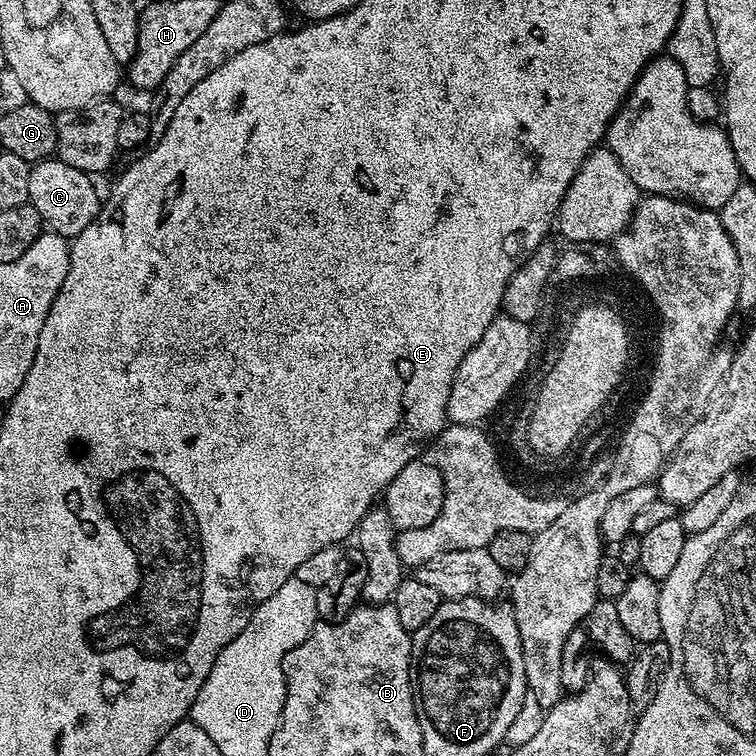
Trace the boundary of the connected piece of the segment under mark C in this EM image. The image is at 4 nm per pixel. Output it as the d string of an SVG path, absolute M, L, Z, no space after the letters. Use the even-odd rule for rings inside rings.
M59 158L37 160L31 165L29 196L27 203L32 204L43 223L51 231L65 238L74 238L94 222L100 212L102 196L96 193L92 185L93 177L74 166L66 166Z

